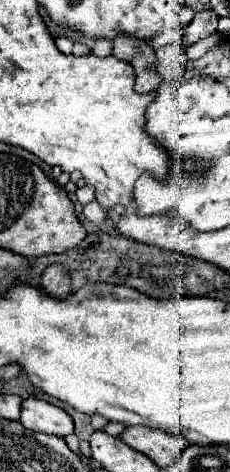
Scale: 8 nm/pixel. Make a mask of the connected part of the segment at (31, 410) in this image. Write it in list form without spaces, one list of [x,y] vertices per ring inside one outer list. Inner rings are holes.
[[[36,397],[24,399],[22,411],[20,411],[20,423],[26,429],[50,433],[56,437],[66,437],[74,431],[74,423],[66,411],[46,401],[40,401]]]

